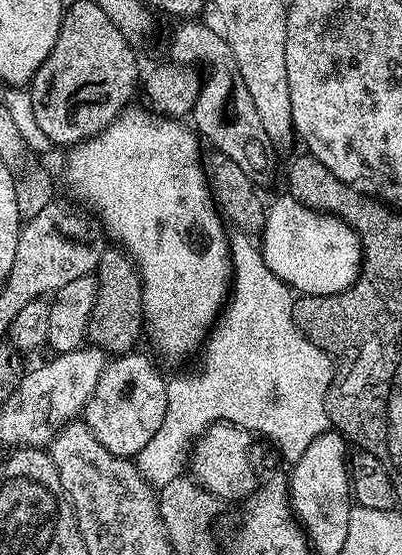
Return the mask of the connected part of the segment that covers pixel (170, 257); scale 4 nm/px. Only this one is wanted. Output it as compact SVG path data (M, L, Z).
M130 104L110 122L109 127L98 132L94 138L85 142L78 142L68 151L65 158L65 182L71 191L76 192L83 200L88 200L93 207L99 208L103 214L101 226L104 233L110 239L114 238L116 245L121 247L133 259L133 265L137 267L137 274L141 277L141 317L143 330L153 341L153 346L165 358L185 358L195 350L200 351L204 347L205 339L209 337L220 313L225 308L225 303L231 293L231 279L233 277L233 262L229 259L229 234L225 230L226 223L223 215L217 209L213 200L213 192L209 188L207 171L203 165L201 154L202 143L198 135L184 121L176 118L167 118L146 110L144 105Z

